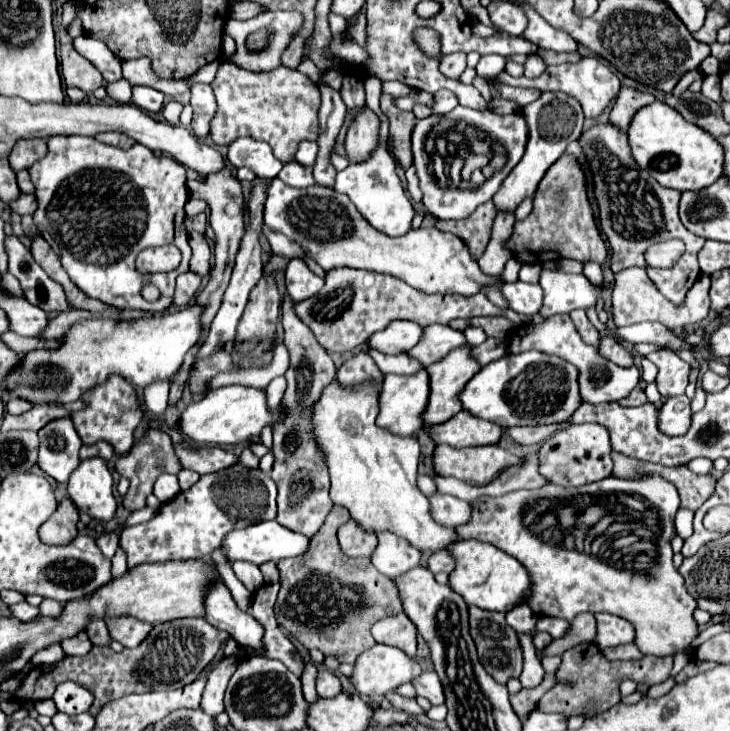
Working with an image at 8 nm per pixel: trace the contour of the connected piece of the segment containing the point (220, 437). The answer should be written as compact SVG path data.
M224 386L210 390L200 402L186 406L178 420L178 430L198 446L230 446L244 442L246 438L260 434L264 424L274 424L278 414L272 416L266 410L266 392L248 386Z

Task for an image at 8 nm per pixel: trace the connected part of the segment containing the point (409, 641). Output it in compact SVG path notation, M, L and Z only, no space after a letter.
M404 612L378 620L372 626L372 636L380 644L388 644L404 650L408 656L416 654L416 626L404 616Z

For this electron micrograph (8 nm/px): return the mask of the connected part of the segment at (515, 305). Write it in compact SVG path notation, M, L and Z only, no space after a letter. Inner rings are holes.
M514 282L514 284L504 284L502 294L508 302L508 308L520 314L536 314L542 304L542 288L540 284L524 284L524 282Z

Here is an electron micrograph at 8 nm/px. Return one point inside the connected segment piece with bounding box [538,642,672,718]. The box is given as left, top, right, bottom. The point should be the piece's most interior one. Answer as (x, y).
(588, 687)

